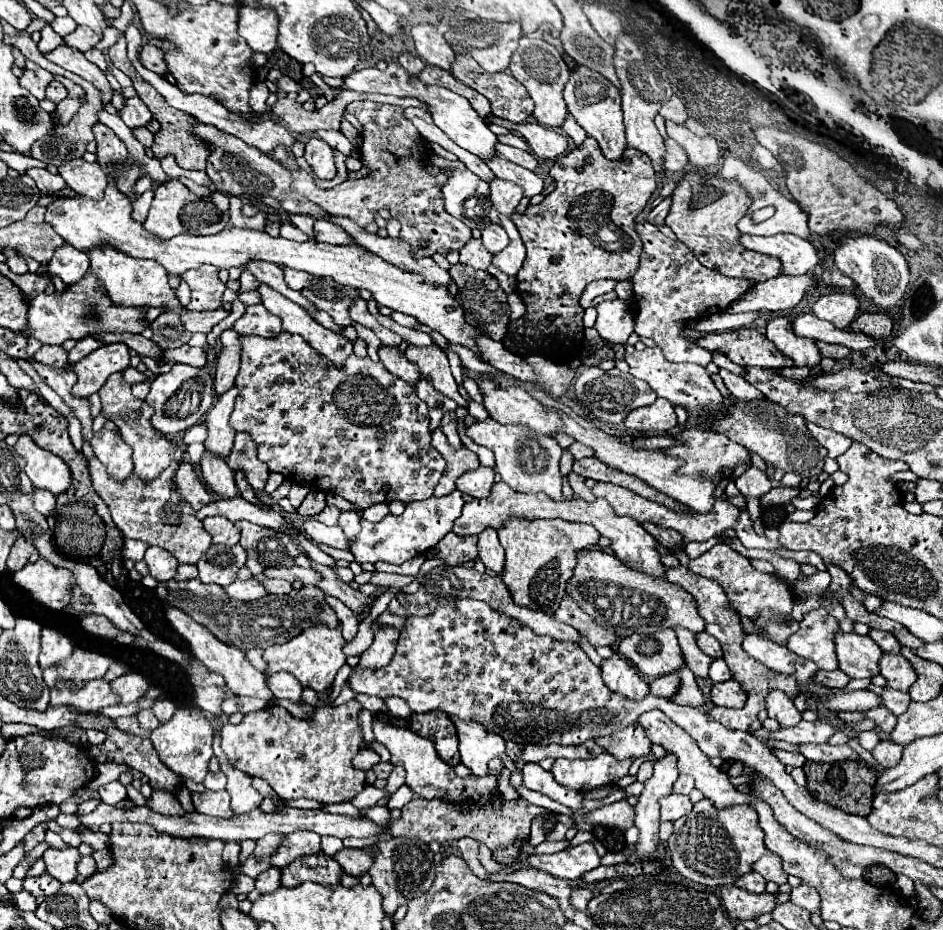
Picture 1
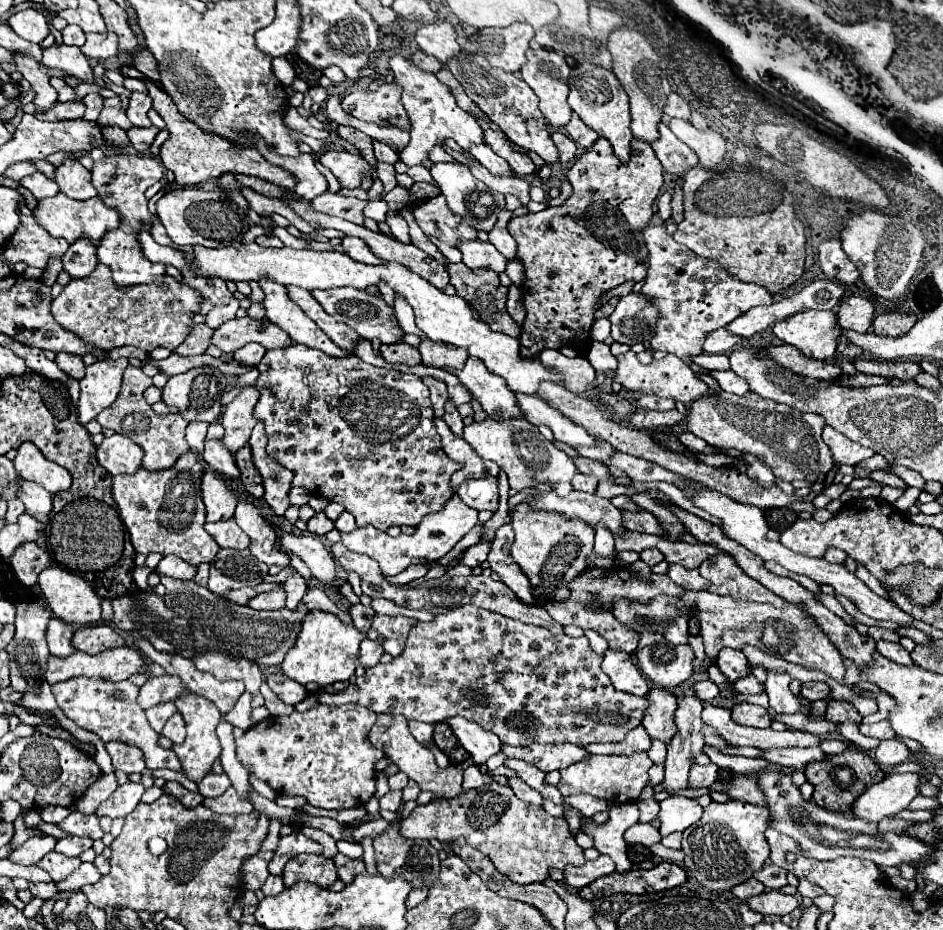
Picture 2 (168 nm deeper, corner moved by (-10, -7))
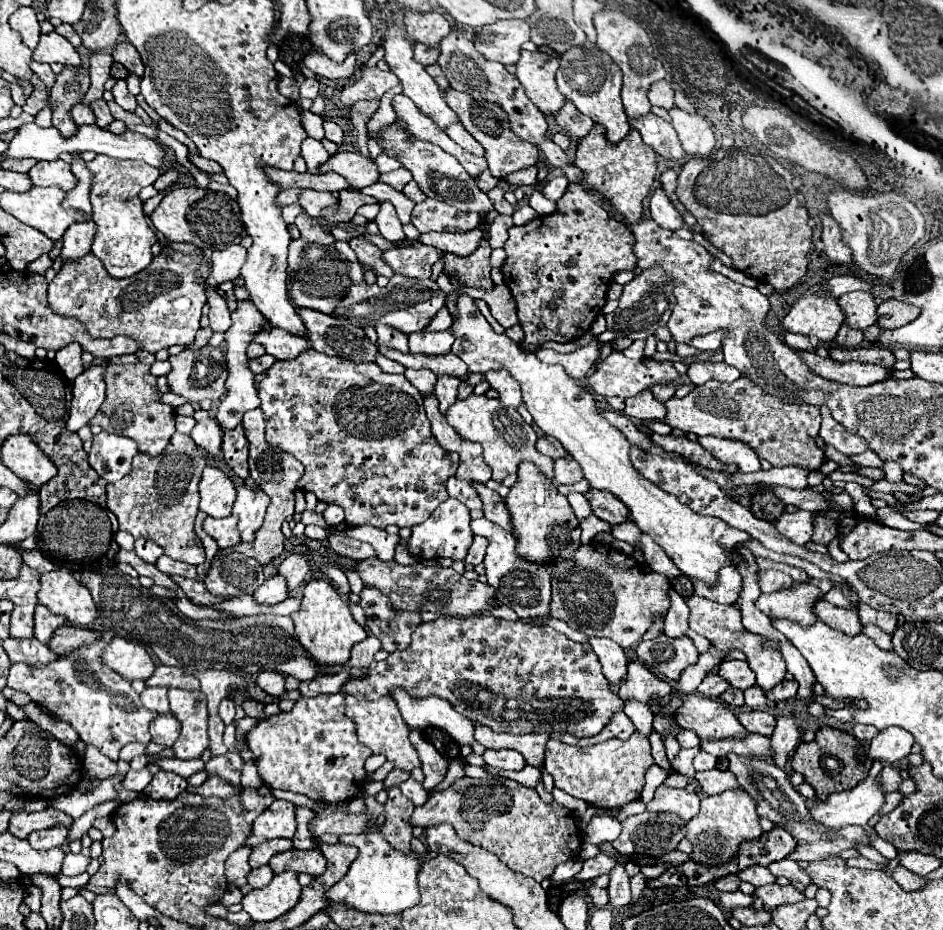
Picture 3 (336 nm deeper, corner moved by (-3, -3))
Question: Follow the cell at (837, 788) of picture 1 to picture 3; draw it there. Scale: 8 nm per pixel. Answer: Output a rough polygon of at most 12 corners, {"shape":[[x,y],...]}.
{"shape":[[822,727],[792,769],[818,801],[856,787],[874,761],[860,741]]}

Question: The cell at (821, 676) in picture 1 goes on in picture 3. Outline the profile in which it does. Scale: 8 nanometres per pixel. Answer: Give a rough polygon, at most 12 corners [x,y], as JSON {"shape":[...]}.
{"shape":[[778,683],[768,699],[786,701],[798,693],[798,683]]}

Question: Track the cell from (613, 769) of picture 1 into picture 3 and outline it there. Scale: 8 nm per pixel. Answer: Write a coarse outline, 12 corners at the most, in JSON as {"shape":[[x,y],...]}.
{"shape":[[632,739],[548,741],[554,785],[612,809],[640,799],[654,763]]}

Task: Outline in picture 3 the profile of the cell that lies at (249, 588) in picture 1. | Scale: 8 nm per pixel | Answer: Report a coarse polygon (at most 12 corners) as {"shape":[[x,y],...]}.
{"shape":[[282,575],[266,579],[252,595],[276,605],[288,597]]}

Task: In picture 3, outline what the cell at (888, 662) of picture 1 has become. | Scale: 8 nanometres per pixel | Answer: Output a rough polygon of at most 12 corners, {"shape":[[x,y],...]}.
{"shape":[[876,625],[862,627],[880,649],[892,651],[892,637]]}

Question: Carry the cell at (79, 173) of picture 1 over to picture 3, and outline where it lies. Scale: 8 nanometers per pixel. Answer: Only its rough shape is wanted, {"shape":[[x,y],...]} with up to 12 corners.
{"shape":[[62,159],[38,161],[30,169],[36,187],[76,187],[70,165]]}

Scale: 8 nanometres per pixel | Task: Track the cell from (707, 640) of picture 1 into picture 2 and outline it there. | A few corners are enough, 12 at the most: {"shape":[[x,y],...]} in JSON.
{"shape":[[723,649],[717,667],[731,683],[751,675],[747,657]]}

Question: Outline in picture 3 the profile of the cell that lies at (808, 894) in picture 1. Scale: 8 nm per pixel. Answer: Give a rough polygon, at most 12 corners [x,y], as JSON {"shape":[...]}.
{"shape":[[790,859],[776,861],[768,869],[776,877],[810,885],[808,875]]}

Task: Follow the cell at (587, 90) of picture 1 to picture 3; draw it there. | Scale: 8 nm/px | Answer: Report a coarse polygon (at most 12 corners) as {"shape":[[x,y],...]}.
{"shape":[[562,53],[560,93],[606,129],[630,131],[622,73],[608,55]]}

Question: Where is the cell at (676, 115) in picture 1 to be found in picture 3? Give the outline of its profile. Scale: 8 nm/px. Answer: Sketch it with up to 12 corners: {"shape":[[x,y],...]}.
{"shape":[[656,81],[648,99],[652,105],[670,111],[674,89],[666,81]]}

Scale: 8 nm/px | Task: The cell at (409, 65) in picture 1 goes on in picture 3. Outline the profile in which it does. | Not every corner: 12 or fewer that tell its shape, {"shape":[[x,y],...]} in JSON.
{"shape":[[414,45],[414,59],[420,65],[436,63],[438,47]]}

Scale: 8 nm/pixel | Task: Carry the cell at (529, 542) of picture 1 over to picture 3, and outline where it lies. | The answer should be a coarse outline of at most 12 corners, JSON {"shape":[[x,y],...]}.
{"shape":[[524,461],[504,499],[516,553],[532,563],[580,549],[580,523]]}

